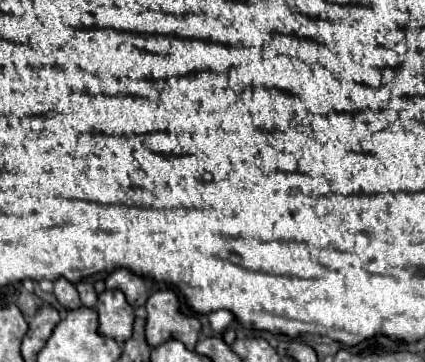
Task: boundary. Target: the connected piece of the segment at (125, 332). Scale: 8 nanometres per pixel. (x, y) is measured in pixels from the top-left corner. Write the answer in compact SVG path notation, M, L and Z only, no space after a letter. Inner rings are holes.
M103 291L95 311L99 315L99 335L111 337L119 343L131 337L135 313L121 291Z

